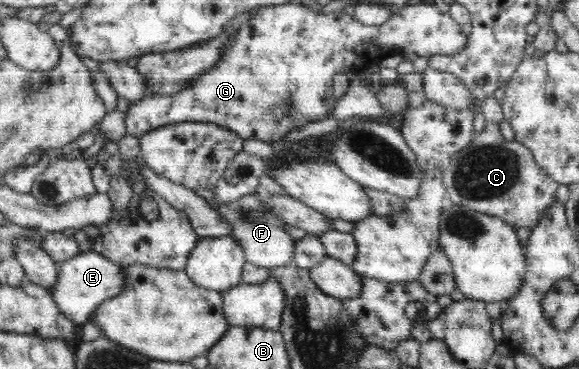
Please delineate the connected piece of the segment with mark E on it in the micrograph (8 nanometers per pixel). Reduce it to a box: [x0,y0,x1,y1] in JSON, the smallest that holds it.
[48,250,124,325]

